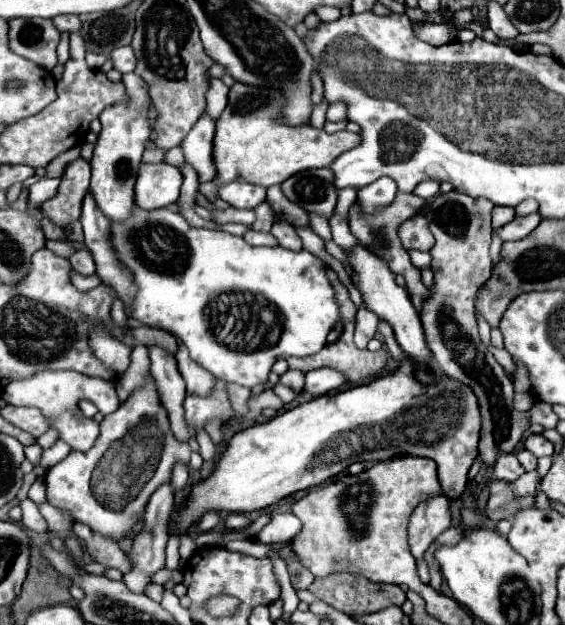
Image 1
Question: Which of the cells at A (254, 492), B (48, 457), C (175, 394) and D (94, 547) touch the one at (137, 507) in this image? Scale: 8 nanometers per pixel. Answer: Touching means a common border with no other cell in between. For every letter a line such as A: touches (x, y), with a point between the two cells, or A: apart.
A: apart
B: touches (56, 463)
C: touches (166, 410)
D: touches (97, 532)

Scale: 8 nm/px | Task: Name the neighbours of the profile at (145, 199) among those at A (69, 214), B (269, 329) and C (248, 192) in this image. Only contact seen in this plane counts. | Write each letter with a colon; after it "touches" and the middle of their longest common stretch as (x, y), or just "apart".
A: apart
B: touches (154, 209)
C: apart

